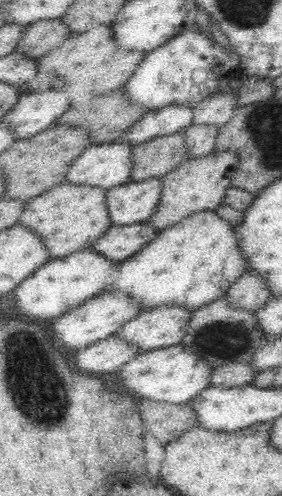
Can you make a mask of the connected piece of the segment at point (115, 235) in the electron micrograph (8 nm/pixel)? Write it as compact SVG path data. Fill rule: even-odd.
M144 223L113 225L91 248L110 261L120 262L140 251L156 234Z

